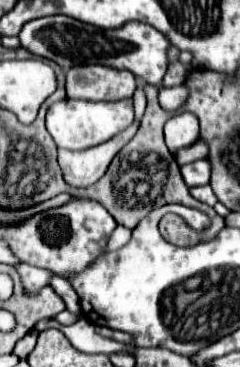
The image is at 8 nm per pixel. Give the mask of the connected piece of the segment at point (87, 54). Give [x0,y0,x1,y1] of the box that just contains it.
[19,16,169,88]

